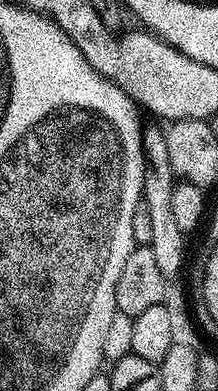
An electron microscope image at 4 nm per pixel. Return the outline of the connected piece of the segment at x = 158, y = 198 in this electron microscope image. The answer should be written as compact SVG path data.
M146 124L141 130L141 146L145 156L145 178L141 195L147 211L151 215L151 243L149 249L155 255L155 264L159 271L163 271L166 279L173 279L177 272L182 272L187 261L185 253L186 234L179 231L175 218L171 212L171 191L175 184L175 178L167 159L167 143L165 142L165 129L160 124Z

